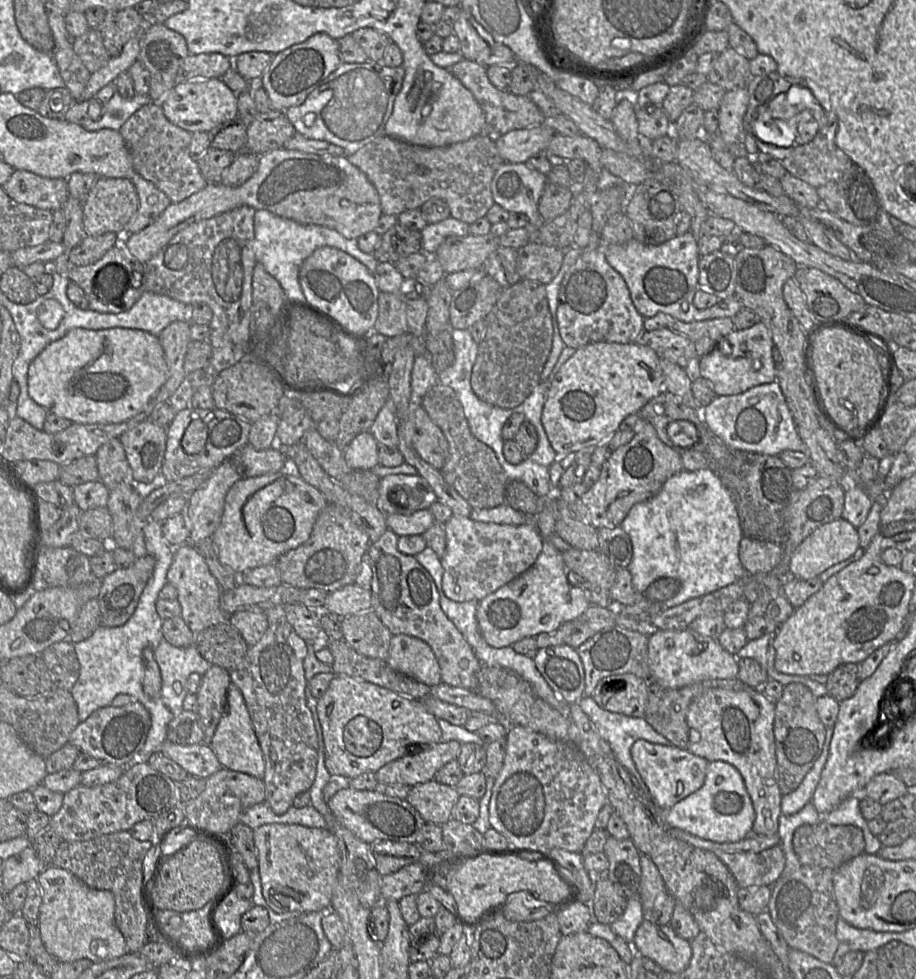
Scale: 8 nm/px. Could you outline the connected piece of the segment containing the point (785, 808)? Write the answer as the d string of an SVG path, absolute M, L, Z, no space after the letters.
M834 726L826 728L826 737L821 755L813 767L805 775L800 785L791 793L782 796L781 813L791 815L800 811L807 803L811 802L812 796L819 783L822 770L829 754L829 746L832 739Z

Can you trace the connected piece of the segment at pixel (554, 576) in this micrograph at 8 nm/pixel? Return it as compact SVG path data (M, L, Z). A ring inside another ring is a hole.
M545 541L541 554L530 568L479 601L476 617L485 641L501 648L525 637L555 630L562 623L575 620L590 605L584 591L569 583L562 552Z

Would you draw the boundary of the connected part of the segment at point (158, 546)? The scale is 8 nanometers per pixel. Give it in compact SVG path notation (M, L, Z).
M147 520L143 527L147 554L155 558L155 568L152 576L142 592L137 607L132 616L121 626L99 626L87 639L74 644L74 649L80 663L80 675L70 690L74 698L80 722L85 721L95 710L111 706L112 700L118 694L124 693L141 702L151 716L150 729L143 748L134 757L131 764L146 762L167 740L167 727L174 718L173 713L160 697L152 698L143 690L143 660L144 648L151 647L154 651L161 640L162 618L156 611L156 601L167 581L167 572L173 561L174 548L162 534L162 522Z

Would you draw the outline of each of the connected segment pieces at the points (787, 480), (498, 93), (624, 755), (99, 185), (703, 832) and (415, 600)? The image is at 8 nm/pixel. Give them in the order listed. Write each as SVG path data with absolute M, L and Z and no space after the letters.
M731 450L727 457L719 461L710 462L709 459L708 468L720 479L734 502L743 537L768 541L778 545L784 544L787 539L784 511L789 504L793 492L802 489L795 489L792 482L791 470L783 461L778 456Z
M468 59L446 67L474 96L485 115L485 133L490 137L499 137L515 129L540 125L545 116L527 95L515 95L507 90L496 88L488 79L487 67Z
M583 696L578 703L591 719L600 736L609 743L616 760L636 778L643 792L649 793L632 759L632 746L638 740L664 746L674 745L656 732L644 718L630 717L605 710L591 696Z
M99 177L82 202L86 235L114 232L124 235L124 228L139 206L134 184L127 178Z
M713 761L708 764L701 788L666 810L664 819L669 828L716 843L732 843L752 833L755 811L738 770L729 763Z
M387 529L369 547L372 610L393 635L417 637L431 647L440 667L443 684L477 691L478 674L483 664L477 659L462 633L441 609L439 593L430 573L414 556L399 551L398 538L392 530Z

